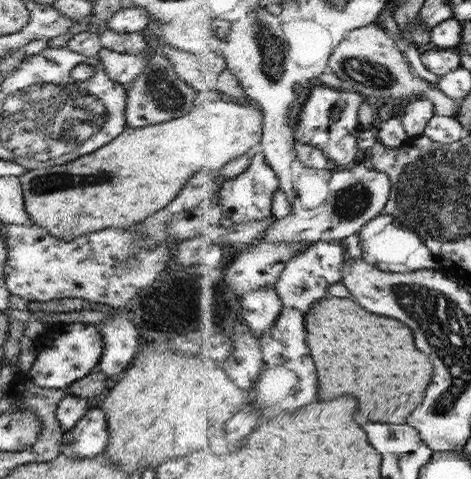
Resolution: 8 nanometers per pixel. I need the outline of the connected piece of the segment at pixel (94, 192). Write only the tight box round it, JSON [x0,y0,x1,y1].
[19,98,265,241]

